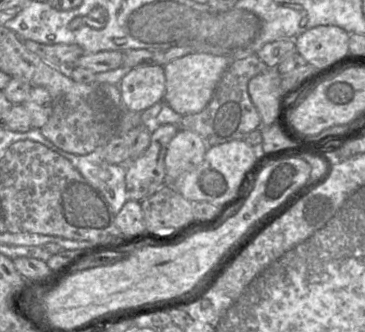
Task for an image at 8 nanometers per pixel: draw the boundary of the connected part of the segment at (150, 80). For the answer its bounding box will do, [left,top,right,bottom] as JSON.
[119,63,164,112]

